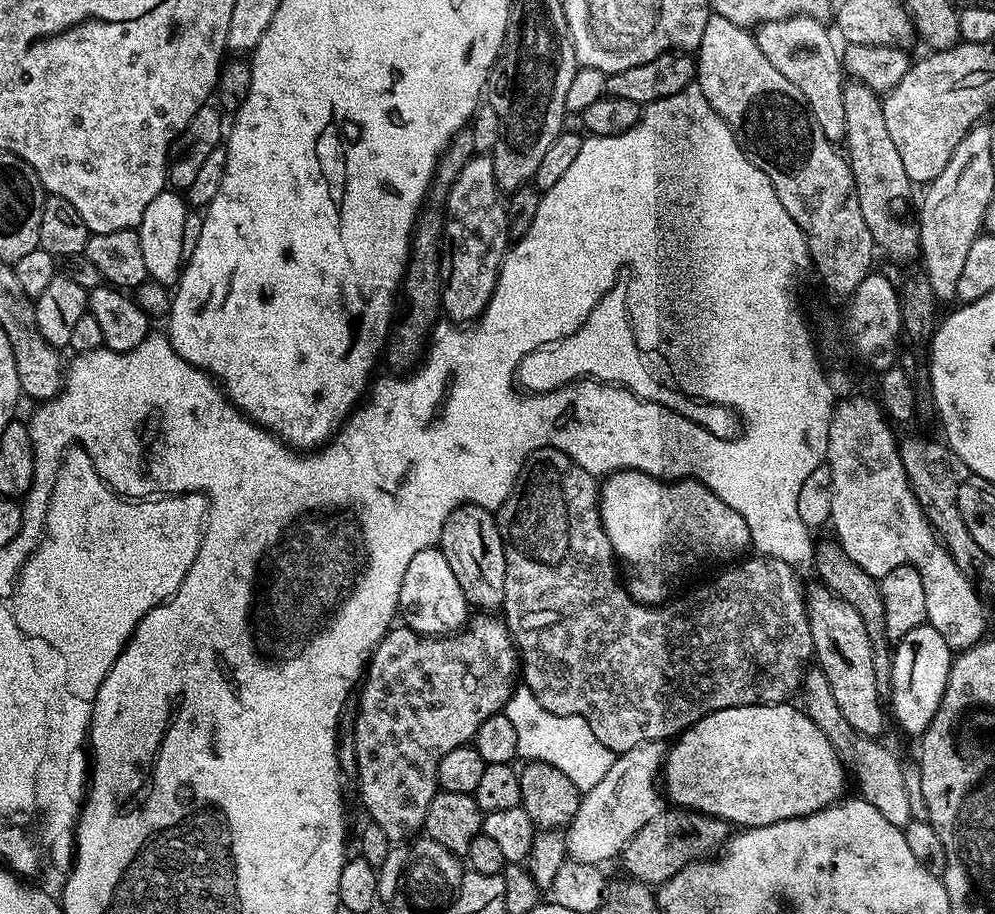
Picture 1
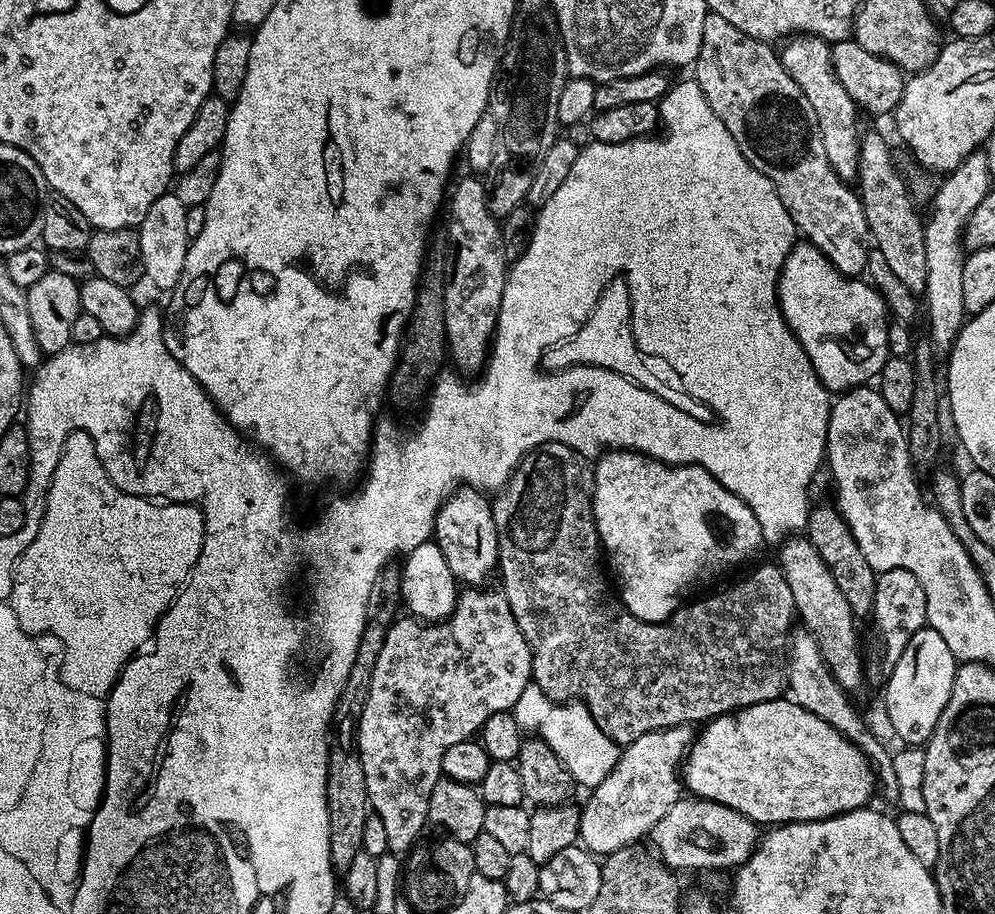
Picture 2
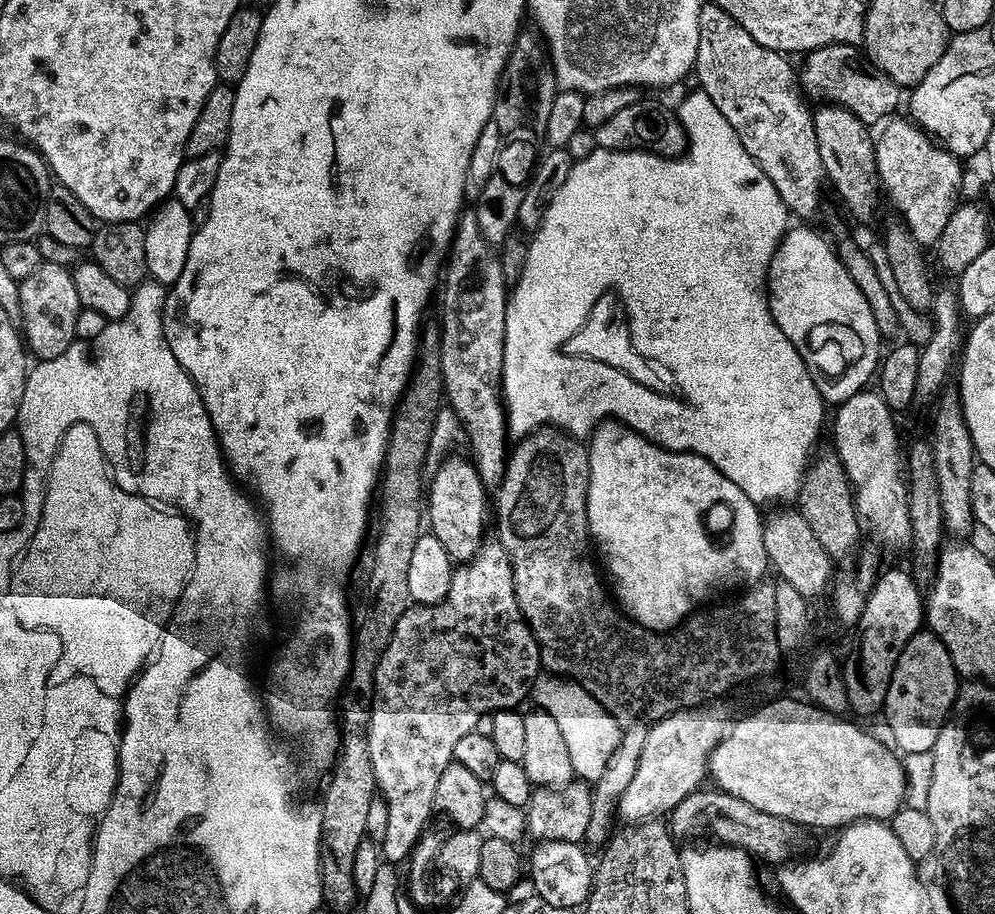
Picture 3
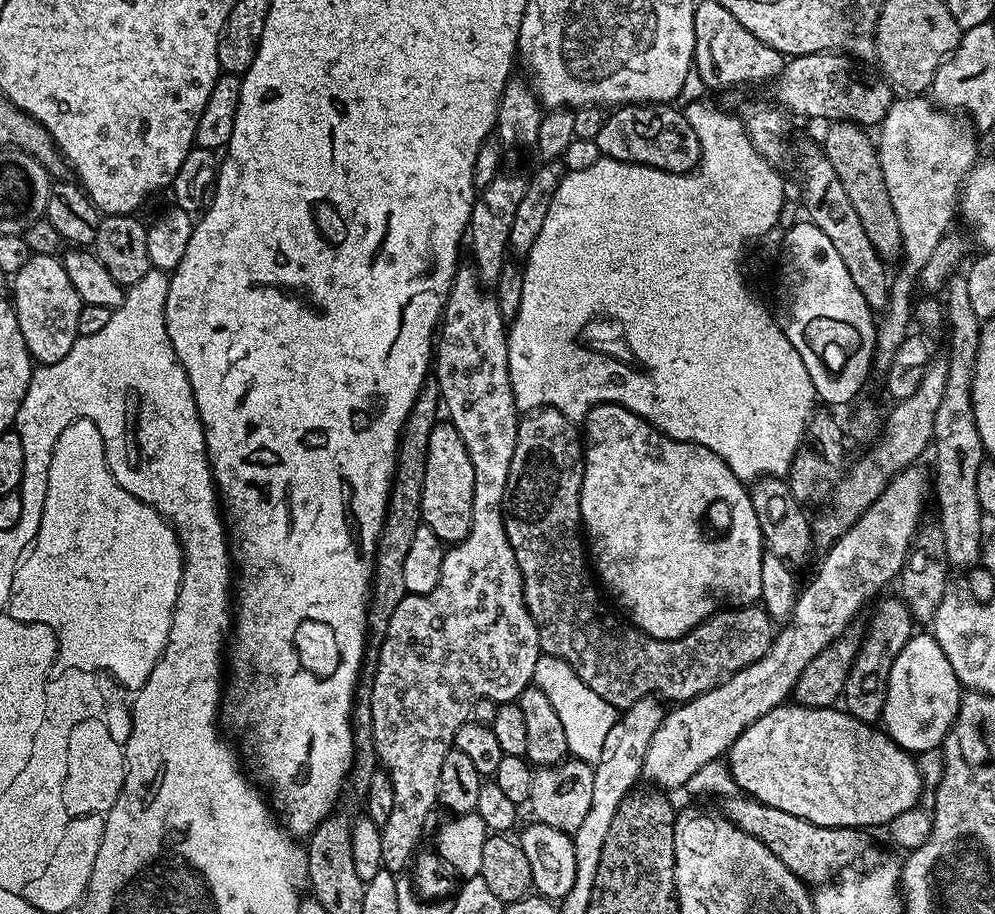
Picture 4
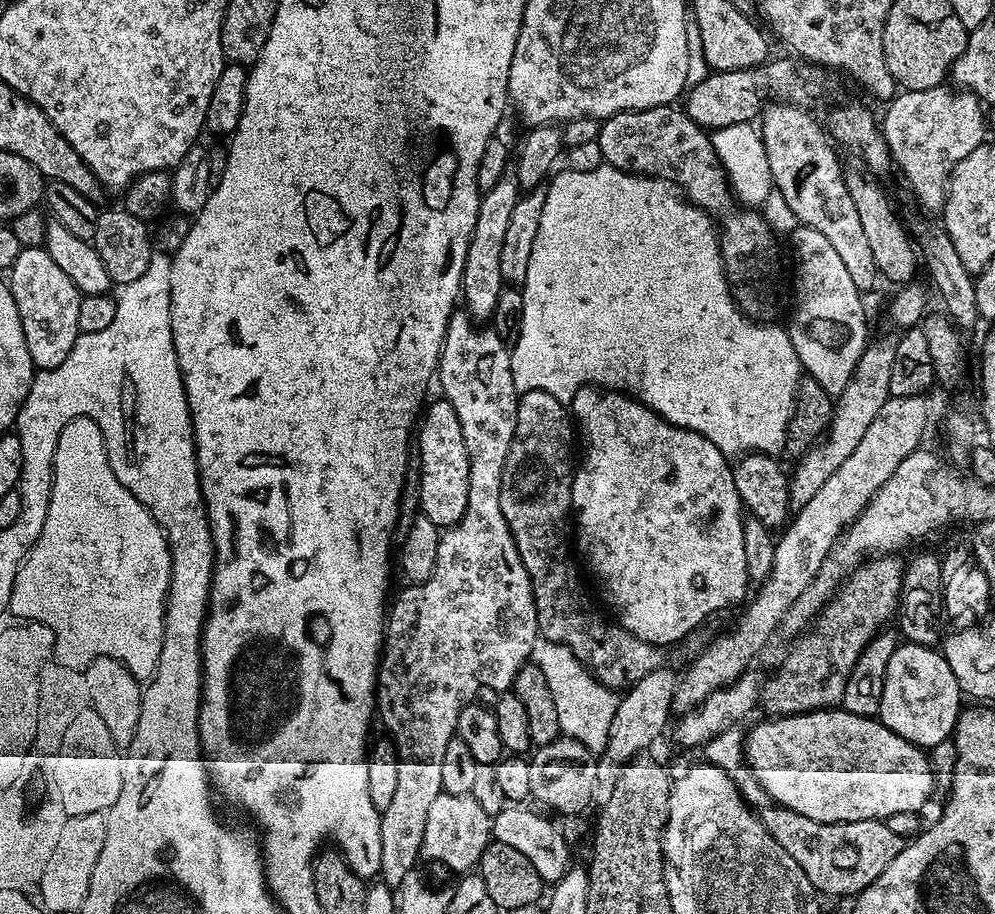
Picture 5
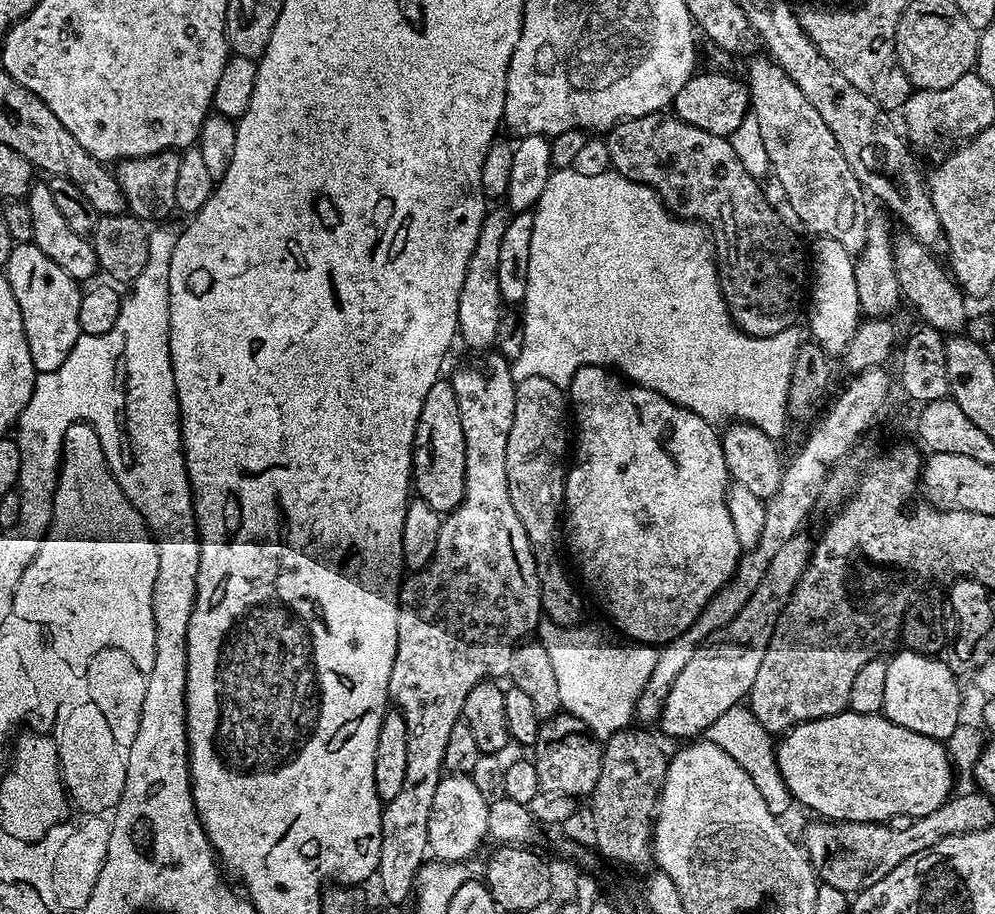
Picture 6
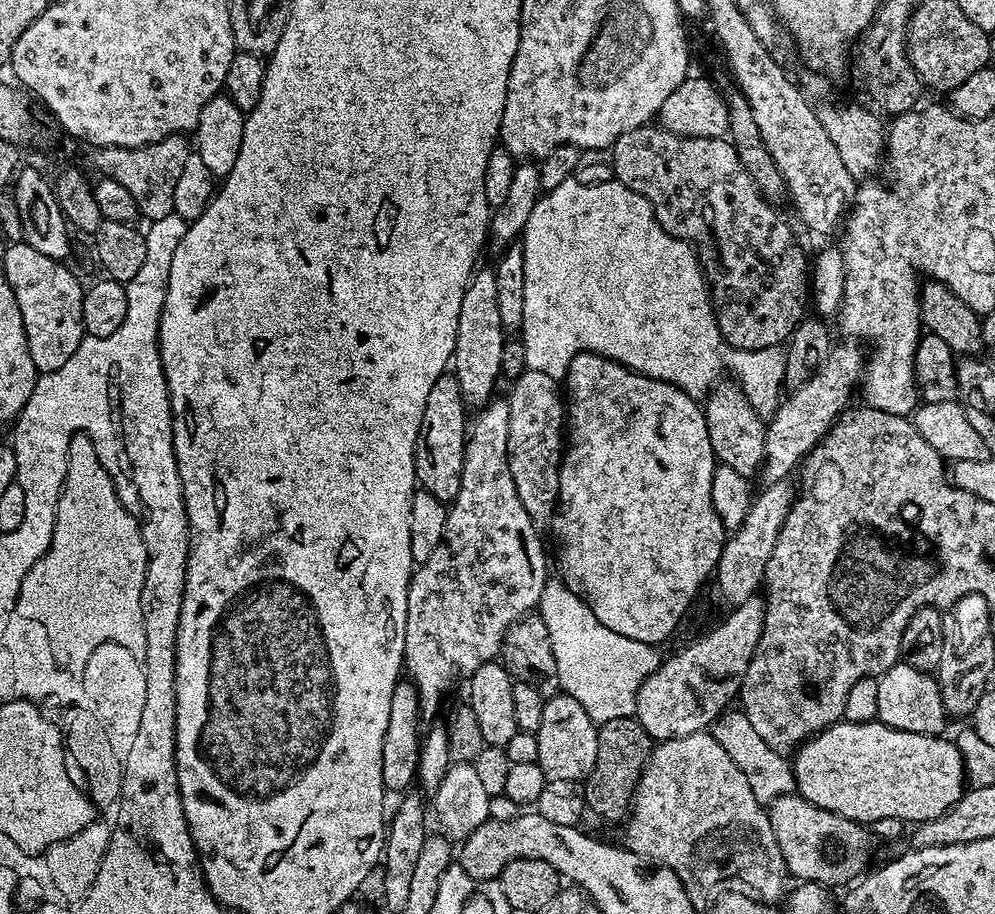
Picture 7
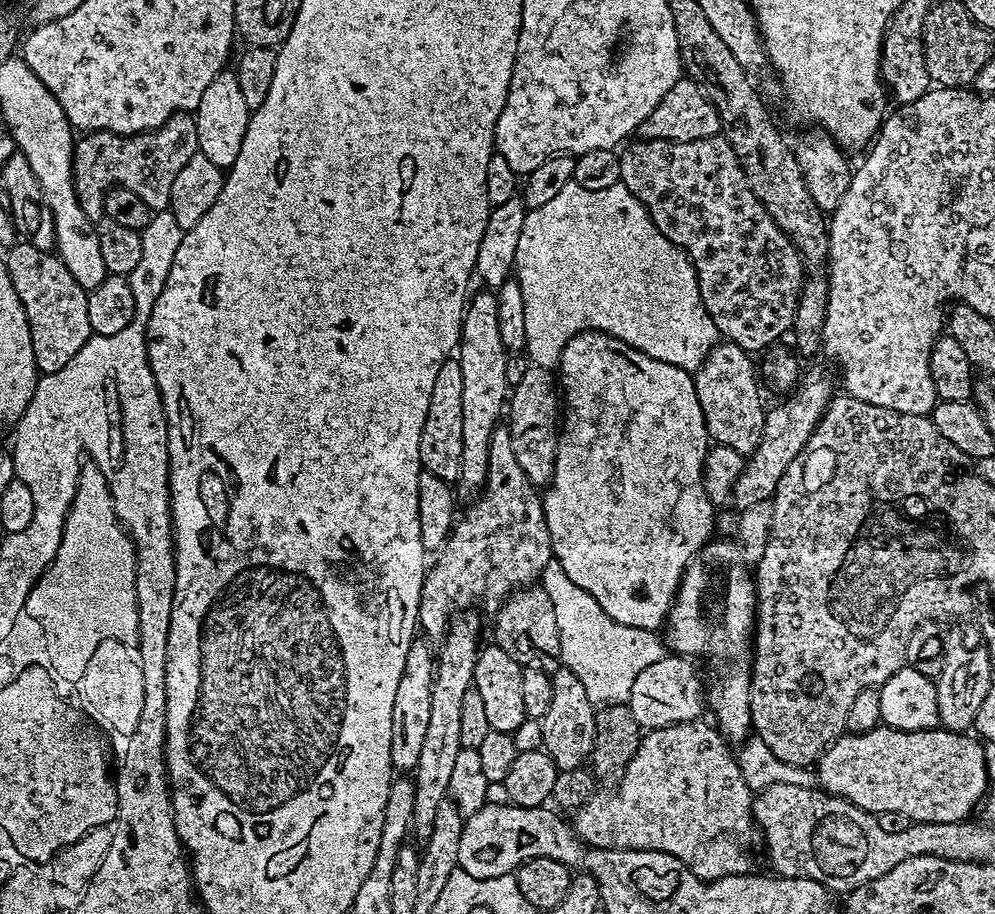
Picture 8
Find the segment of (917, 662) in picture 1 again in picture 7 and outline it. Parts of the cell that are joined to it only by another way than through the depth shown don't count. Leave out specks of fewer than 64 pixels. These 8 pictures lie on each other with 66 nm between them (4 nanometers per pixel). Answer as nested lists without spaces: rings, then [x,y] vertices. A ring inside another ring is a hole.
[[[897,662],[889,672],[879,677],[879,681],[876,711],[879,723],[927,736],[938,736],[945,731],[943,728],[950,723],[950,717],[943,706],[943,694],[935,675],[914,670],[914,666],[906,662]]]

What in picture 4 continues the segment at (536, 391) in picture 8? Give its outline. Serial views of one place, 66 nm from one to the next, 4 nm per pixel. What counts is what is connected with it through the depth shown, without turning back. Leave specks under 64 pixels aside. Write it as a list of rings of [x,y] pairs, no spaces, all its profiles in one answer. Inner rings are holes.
[[[534,408],[531,412],[521,415],[519,422],[518,434],[514,442],[514,458],[510,458],[510,478],[506,478],[504,529],[506,530],[506,538],[510,538],[510,546],[516,555],[518,570],[522,574],[524,601],[530,610],[530,618],[534,618],[534,626],[538,630],[538,638],[540,639],[540,651],[543,655],[557,656],[558,659],[565,660],[576,671],[578,678],[582,678],[582,682],[586,682],[586,686],[590,686],[590,690],[594,690],[594,694],[598,694],[598,698],[606,698],[606,702],[610,702],[610,706],[623,710],[647,696],[655,696],[664,702],[668,702],[668,700],[672,700],[671,702],[693,700],[696,696],[701,696],[703,692],[708,692],[714,686],[718,686],[723,680],[729,680],[738,670],[758,662],[758,658],[762,658],[762,654],[766,654],[766,650],[770,650],[774,639],[774,621],[762,606],[725,608],[716,612],[713,616],[708,616],[698,627],[690,630],[677,640],[659,640],[640,631],[639,628],[631,626],[625,627],[625,632],[619,632],[616,629],[615,622],[608,620],[607,614],[604,613],[604,608],[600,605],[599,594],[592,589],[593,577],[590,575],[590,568],[586,563],[586,544],[582,539],[582,525],[580,522],[580,491],[582,490],[582,478],[584,477],[585,449],[585,445],[582,443],[581,429],[573,421],[567,420],[557,408]]]

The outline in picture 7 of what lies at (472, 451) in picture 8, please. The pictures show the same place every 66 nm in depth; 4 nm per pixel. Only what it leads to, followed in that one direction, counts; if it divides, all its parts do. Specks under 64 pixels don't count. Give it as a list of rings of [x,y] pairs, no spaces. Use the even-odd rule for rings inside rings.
[[[481,267],[462,294],[462,310],[458,314],[458,334],[452,351],[451,367],[469,409],[479,410],[493,399],[496,383],[501,383],[502,350],[506,333],[498,315],[498,282],[491,267]]]

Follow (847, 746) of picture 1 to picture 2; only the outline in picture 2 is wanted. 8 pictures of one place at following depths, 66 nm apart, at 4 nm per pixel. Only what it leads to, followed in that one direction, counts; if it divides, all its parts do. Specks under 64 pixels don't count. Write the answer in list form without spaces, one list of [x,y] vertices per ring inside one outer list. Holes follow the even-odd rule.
[[[803,626],[793,627],[788,634],[788,687],[786,692],[793,702],[802,706],[802,710],[810,710],[810,714],[818,714],[822,722],[830,722],[830,726],[834,726],[838,734],[842,734],[850,742],[858,745],[872,764],[882,788],[890,794],[896,792],[894,766],[892,765],[893,753],[884,749],[883,742],[868,729],[868,724],[860,717],[859,710],[848,701],[849,693],[835,680],[834,674],[828,669],[814,634]]]

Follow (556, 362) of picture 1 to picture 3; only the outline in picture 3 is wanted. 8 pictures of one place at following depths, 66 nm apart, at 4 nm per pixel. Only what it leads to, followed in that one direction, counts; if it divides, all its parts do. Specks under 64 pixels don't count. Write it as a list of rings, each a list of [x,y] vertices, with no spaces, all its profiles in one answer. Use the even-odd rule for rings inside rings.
[[[611,290],[604,292],[602,298],[598,298],[598,302],[594,302],[586,322],[582,322],[580,329],[565,342],[562,351],[568,356],[583,358],[593,364],[614,366],[614,370],[622,370],[622,374],[634,378],[634,382],[638,382],[650,390],[659,393],[665,391],[664,380],[660,377],[662,375],[661,369],[653,361],[638,354],[632,347],[632,335],[628,329],[628,315],[624,313],[624,305],[621,304],[619,296]]]

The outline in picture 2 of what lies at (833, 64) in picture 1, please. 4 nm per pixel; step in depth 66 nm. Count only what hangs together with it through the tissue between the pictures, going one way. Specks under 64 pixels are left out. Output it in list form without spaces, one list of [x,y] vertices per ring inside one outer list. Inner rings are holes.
[[[803,34],[791,37],[779,49],[778,55],[786,74],[798,82],[802,94],[810,98],[810,107],[814,109],[814,118],[818,118],[818,130],[822,133],[822,147],[826,149],[826,158],[834,166],[834,174],[849,182],[855,181],[859,174],[859,148],[862,135],[860,116],[854,98],[846,94],[846,88],[834,74],[832,50],[829,41],[816,36]],[[788,44],[788,45],[787,45]],[[860,115],[860,116],[859,116]]]

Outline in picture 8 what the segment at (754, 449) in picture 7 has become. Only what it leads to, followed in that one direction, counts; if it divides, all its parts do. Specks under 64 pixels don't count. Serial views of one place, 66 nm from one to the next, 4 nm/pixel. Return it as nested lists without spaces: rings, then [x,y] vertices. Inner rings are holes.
[[[724,340],[711,349],[693,377],[709,439],[743,456],[751,455],[757,448],[765,426],[766,410],[751,360],[751,355],[740,346]]]

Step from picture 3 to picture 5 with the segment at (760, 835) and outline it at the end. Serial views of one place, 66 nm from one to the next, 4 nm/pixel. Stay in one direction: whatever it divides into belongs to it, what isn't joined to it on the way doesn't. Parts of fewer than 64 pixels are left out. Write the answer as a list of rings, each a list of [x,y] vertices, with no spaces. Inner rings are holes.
[[[769,806],[759,809],[760,821],[766,830],[802,866],[806,878],[810,878],[817,893],[828,896],[855,898],[866,886],[870,886],[902,854],[905,837],[894,834],[882,820],[859,820],[858,822],[818,822],[806,818],[789,808]]]

